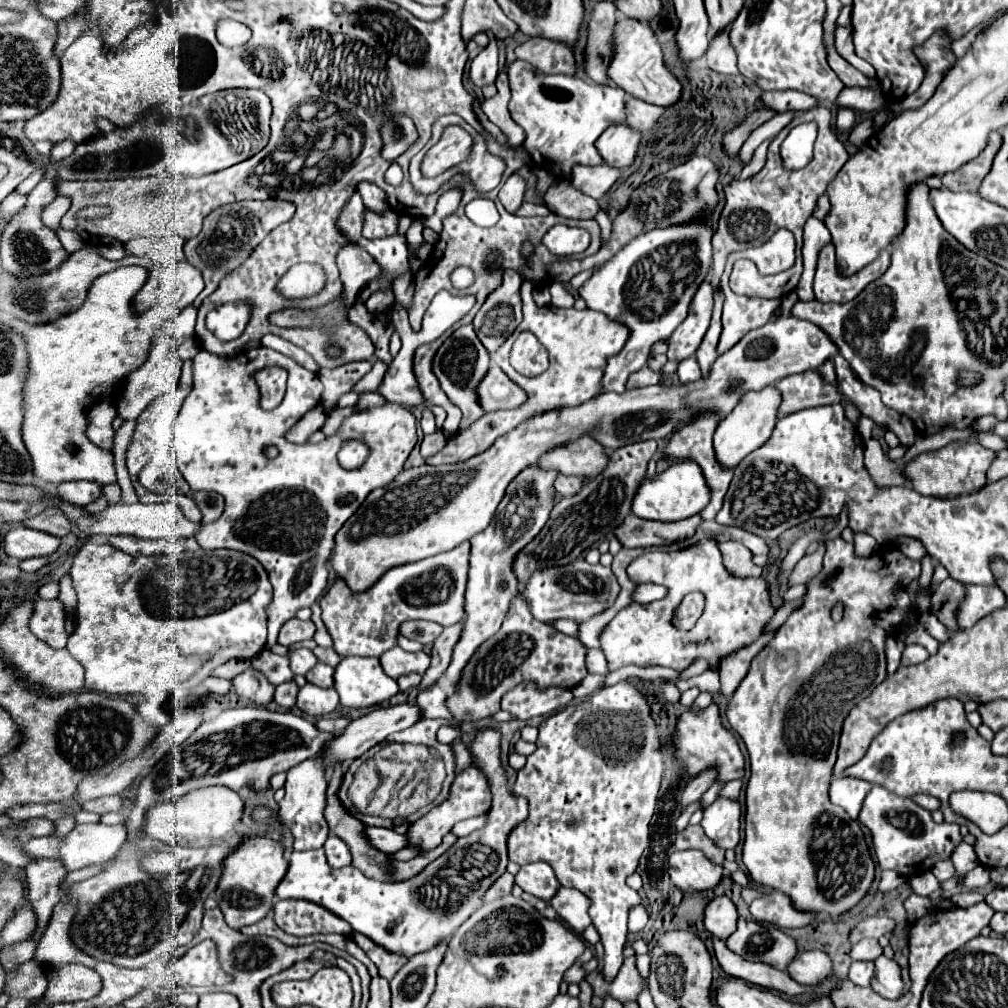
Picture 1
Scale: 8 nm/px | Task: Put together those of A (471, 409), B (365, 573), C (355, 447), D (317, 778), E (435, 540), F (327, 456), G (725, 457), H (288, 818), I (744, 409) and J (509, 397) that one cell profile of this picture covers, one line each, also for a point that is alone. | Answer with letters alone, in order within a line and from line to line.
A
B E
C
D H
F
G I
J

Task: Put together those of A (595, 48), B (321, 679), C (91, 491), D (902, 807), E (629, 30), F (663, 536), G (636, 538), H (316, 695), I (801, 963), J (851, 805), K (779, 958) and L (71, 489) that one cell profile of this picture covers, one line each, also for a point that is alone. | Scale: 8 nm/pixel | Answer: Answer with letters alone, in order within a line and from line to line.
A
B
C L
D
E
F G
H
I
J
K

